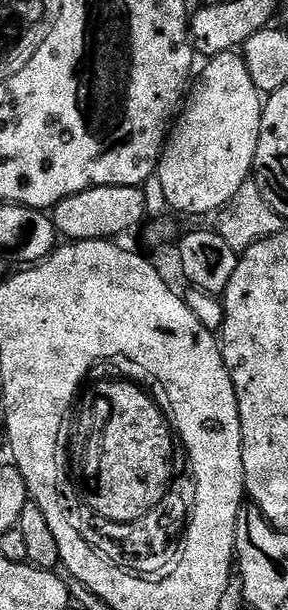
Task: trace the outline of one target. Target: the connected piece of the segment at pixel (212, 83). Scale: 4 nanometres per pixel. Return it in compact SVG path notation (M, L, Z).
M227 51L211 56L205 63L208 64L201 71L199 68L182 104L182 110L168 132L158 168L168 207L172 211L181 211L184 215L208 215L211 211L212 215L219 212L228 206L242 183L250 178L258 149L260 118L264 112L262 93L250 78L250 69L246 69L243 54Z

